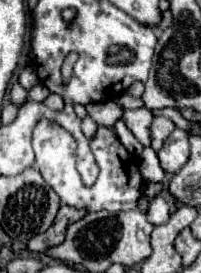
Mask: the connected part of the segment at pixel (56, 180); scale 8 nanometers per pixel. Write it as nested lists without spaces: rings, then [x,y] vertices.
[[[46,118],[38,120],[34,134],[32,134],[32,146],[36,152],[34,166],[40,170],[44,180],[54,188],[54,192],[60,196],[60,200],[76,210],[84,208],[88,212],[108,210],[108,212],[122,212],[132,210],[138,206],[140,196],[144,194],[144,178],[140,176],[138,162],[134,154],[130,154],[124,144],[120,142],[114,128],[98,126],[94,138],[92,138],[92,154],[98,158],[98,166],[102,172],[102,184],[94,184],[92,188],[86,188],[76,172],[76,140],[74,136],[64,130],[60,124],[50,122]]]

